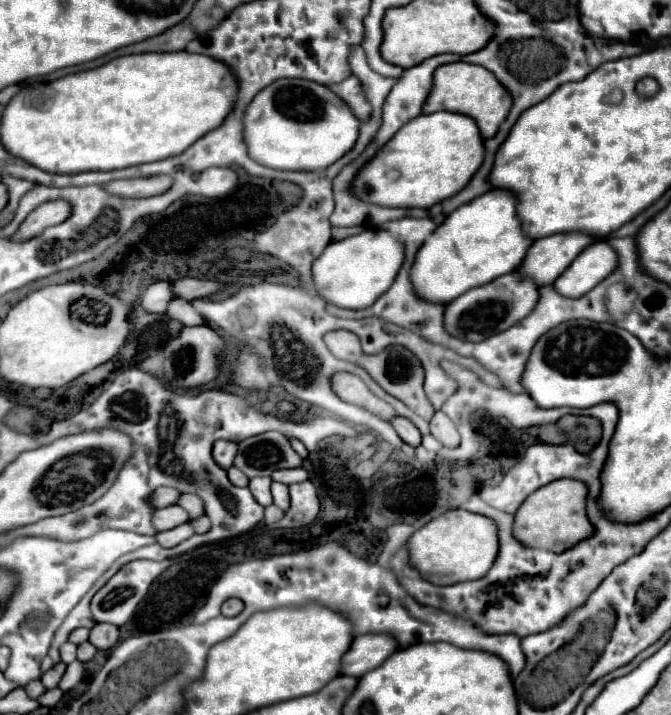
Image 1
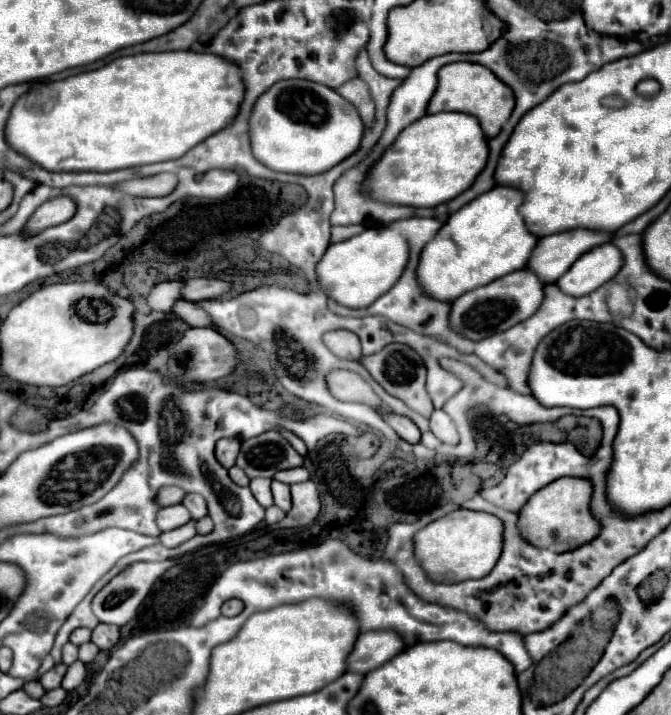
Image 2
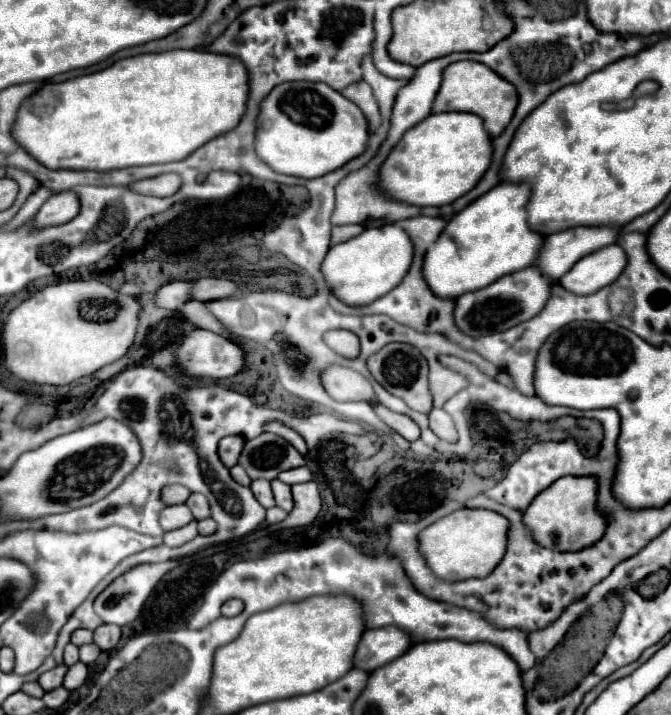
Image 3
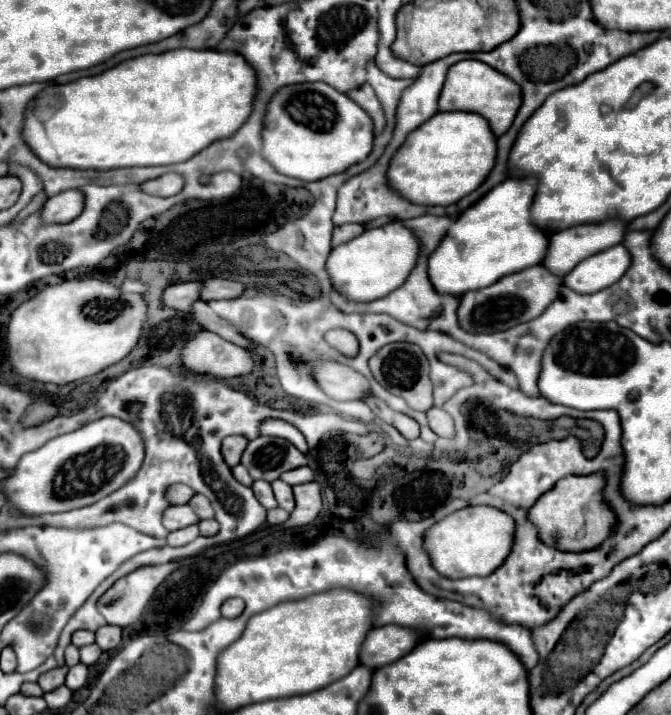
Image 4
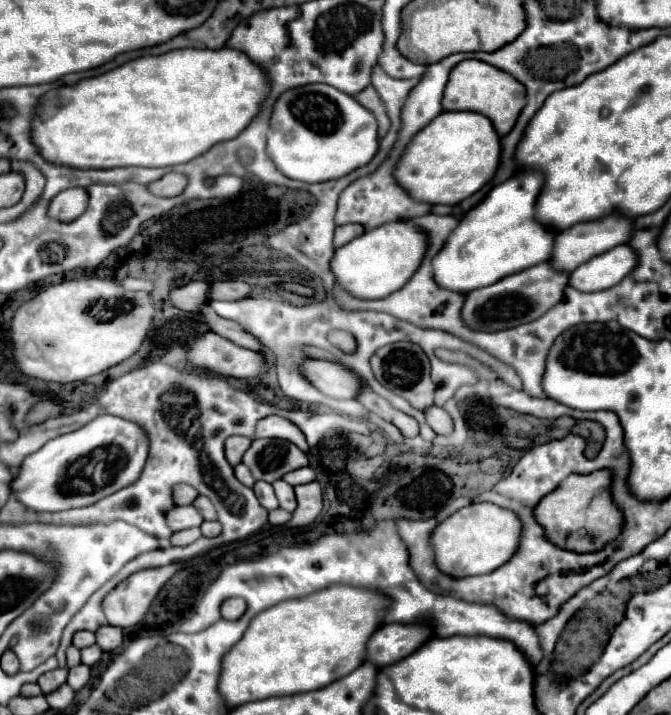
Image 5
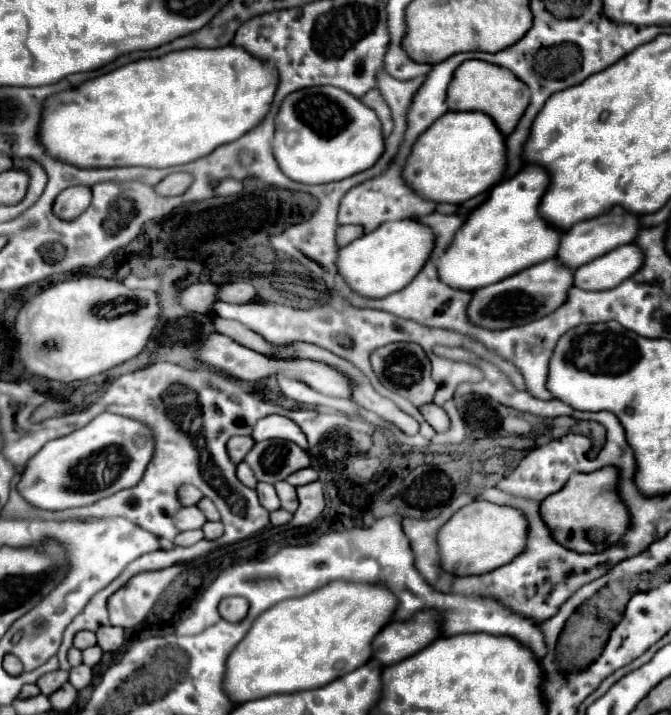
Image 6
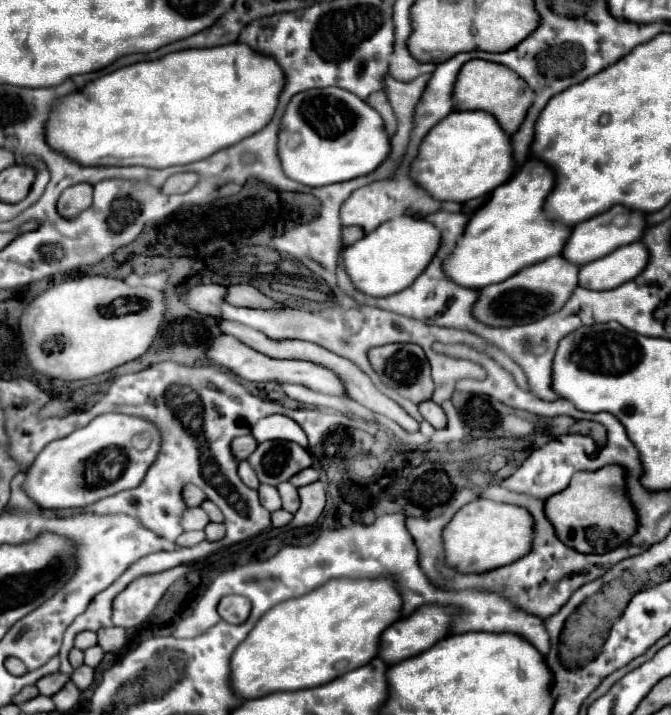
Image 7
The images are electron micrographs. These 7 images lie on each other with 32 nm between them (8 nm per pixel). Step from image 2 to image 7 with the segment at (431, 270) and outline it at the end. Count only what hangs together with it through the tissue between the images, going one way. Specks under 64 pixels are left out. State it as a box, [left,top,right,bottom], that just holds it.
[444,158,572,288]

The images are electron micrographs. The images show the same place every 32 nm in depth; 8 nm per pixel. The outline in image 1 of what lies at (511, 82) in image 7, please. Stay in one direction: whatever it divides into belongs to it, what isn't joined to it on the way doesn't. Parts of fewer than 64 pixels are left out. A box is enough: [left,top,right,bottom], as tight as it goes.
[424,62,512,138]

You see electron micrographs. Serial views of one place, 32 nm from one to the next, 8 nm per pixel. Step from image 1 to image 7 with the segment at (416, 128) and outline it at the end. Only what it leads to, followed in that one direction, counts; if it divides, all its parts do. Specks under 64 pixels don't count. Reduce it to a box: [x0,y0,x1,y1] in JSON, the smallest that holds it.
[412,110,516,202]

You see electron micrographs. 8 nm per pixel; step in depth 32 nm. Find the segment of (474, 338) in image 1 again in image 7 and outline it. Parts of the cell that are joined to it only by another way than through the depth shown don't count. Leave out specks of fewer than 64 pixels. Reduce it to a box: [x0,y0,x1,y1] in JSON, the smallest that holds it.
[474,256,580,326]

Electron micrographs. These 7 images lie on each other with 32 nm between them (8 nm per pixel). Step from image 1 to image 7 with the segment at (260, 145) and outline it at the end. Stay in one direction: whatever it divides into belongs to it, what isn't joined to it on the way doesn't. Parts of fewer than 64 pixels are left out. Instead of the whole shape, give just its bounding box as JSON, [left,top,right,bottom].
[280,88,392,186]

